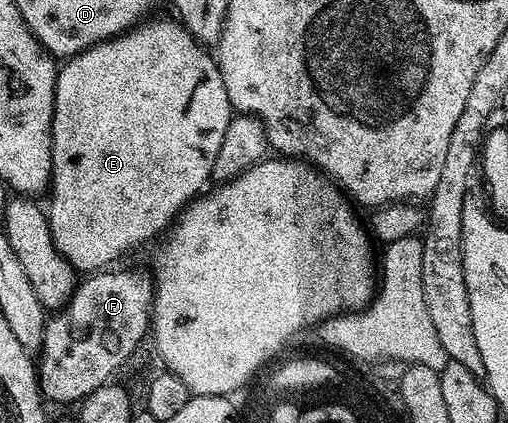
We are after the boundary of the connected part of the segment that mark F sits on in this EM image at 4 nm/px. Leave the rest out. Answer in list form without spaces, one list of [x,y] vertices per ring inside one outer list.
[[[106,268],[100,272],[93,272],[88,275],[89,278],[80,283],[77,289],[73,291],[73,295],[69,298],[69,303],[62,306],[60,310],[56,311],[46,321],[45,335],[41,341],[41,349],[39,351],[39,361],[36,363],[37,367],[37,381],[41,388],[41,393],[50,403],[53,402],[73,402],[73,404],[80,403],[81,400],[88,396],[89,393],[94,392],[97,388],[108,383],[113,373],[120,371],[124,367],[128,357],[131,356],[135,350],[146,341],[147,335],[151,330],[151,315],[153,312],[153,276],[152,273],[141,270],[113,270],[117,268]]]

